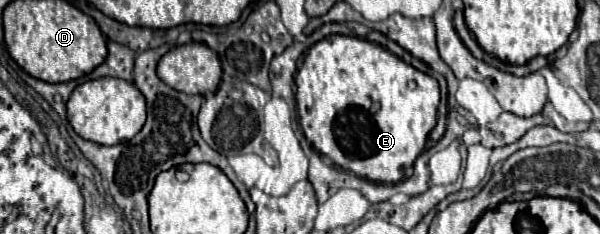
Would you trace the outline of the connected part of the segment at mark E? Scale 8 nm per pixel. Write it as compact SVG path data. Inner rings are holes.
M328 35L324 37L322 41L318 41L306 55L302 67L298 69L296 73L296 107L298 107L298 117L300 117L300 125L304 129L304 135L306 139L312 143L312 147L320 153L320 155L326 155L332 159L334 165L346 169L346 171L352 171L354 175L358 177L364 177L368 181L378 181L378 183L398 183L406 177L406 171L414 165L416 157L424 151L426 147L426 141L428 141L428 135L430 131L434 129L436 125L436 111L438 111L438 103L440 103L440 87L438 87L438 81L418 69L414 69L412 65L404 63L402 59L398 59L396 55L392 55L388 49L376 45L376 43L370 43L370 41L364 41L364 39L358 39L358 37L350 37L350 35ZM378 101L380 103L380 109L378 113L372 113L370 107L372 103Z

